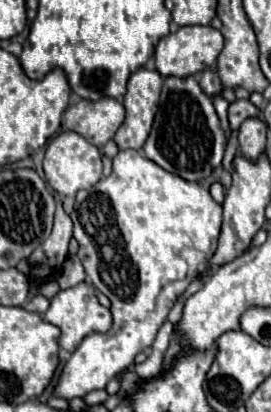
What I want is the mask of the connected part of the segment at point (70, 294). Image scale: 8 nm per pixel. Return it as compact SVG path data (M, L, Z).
M81 282L73 288L67 288L67 290L61 290L55 298L51 298L51 306L49 310L45 312L43 316L47 322L55 324L59 330L61 330L61 338L59 338L59 346L65 348L67 352L73 352L81 340L91 334L91 332L107 332L111 328L111 312L109 308L101 306L95 298L95 290Z

